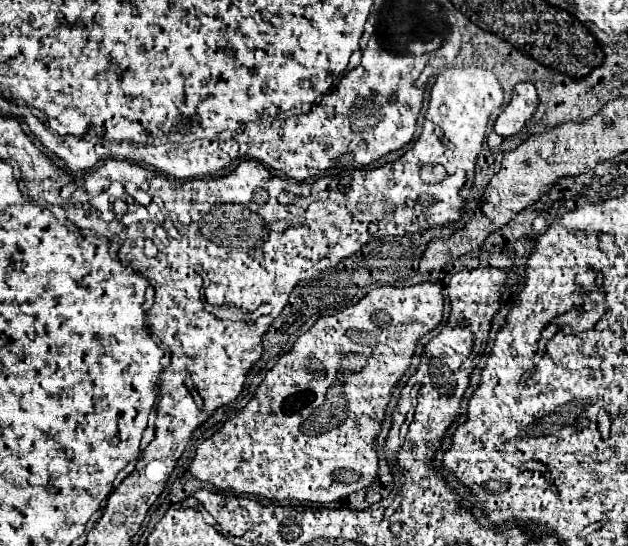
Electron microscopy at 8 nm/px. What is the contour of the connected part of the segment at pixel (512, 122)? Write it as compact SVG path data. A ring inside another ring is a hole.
M519 83L513 89L513 99L495 121L495 133L503 139L521 133L525 123L539 107L539 97L533 83Z

